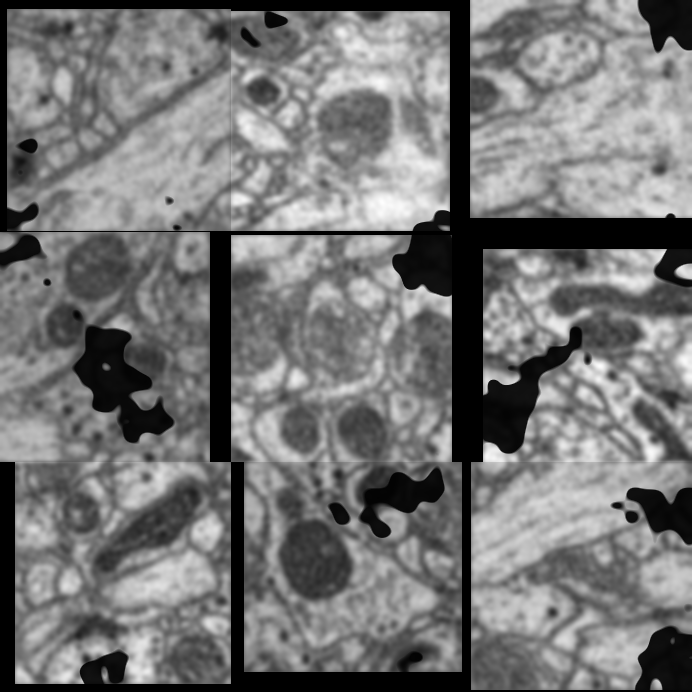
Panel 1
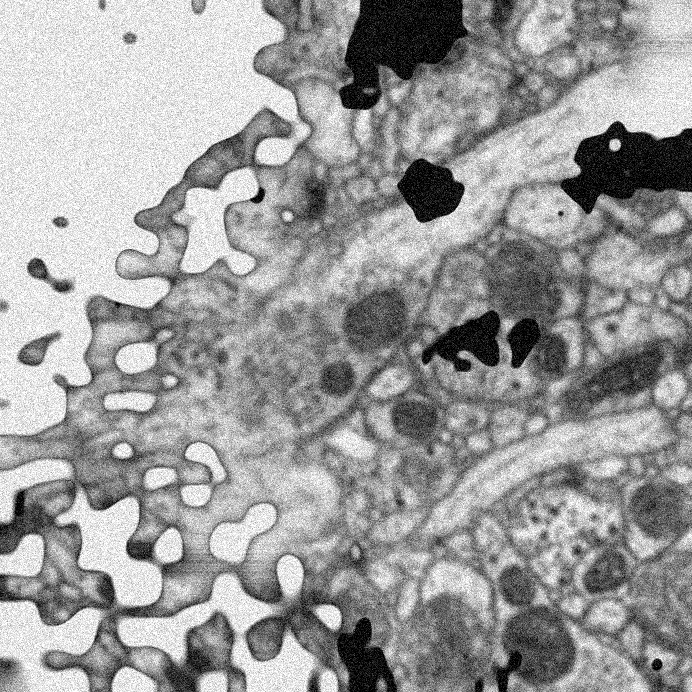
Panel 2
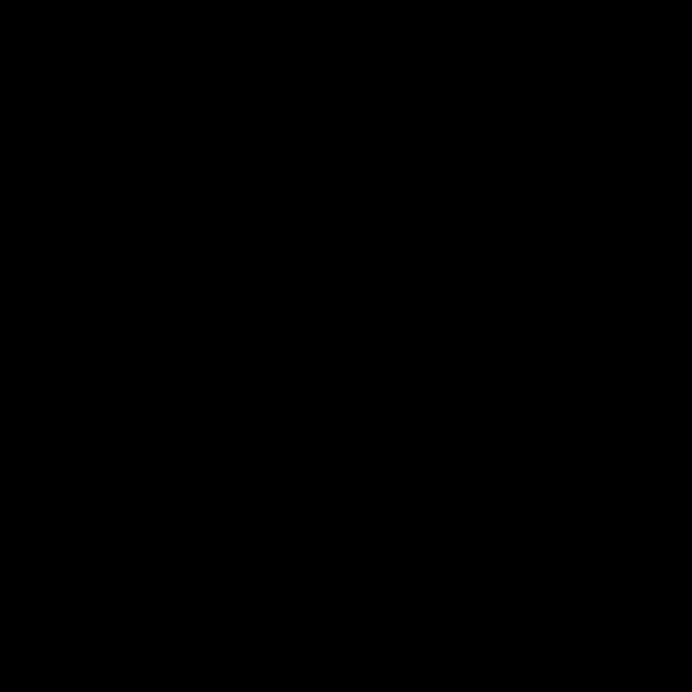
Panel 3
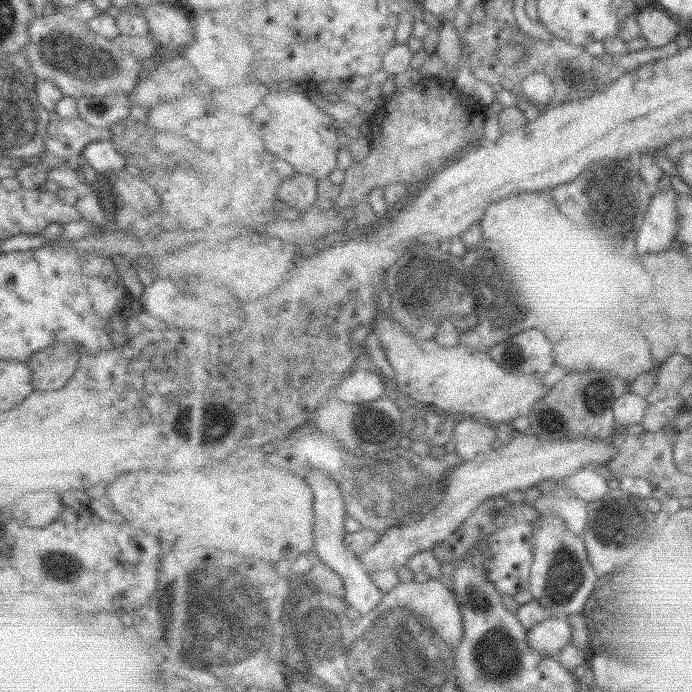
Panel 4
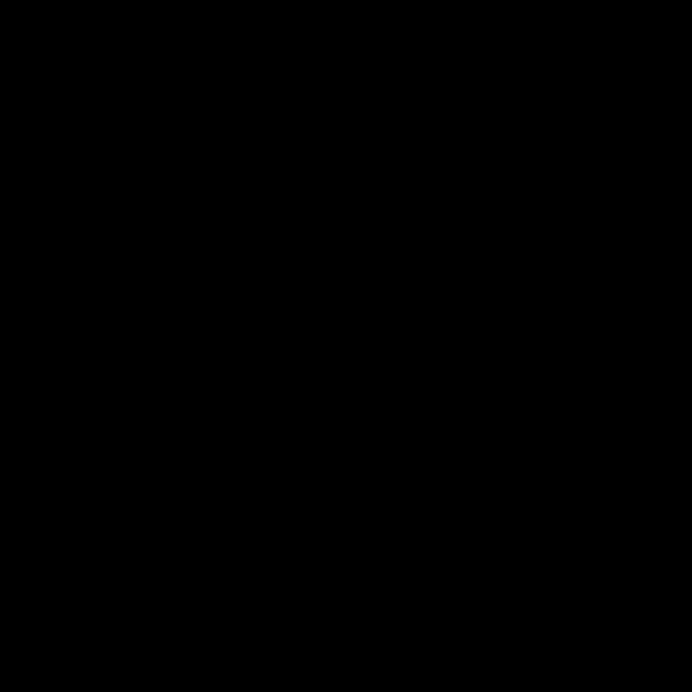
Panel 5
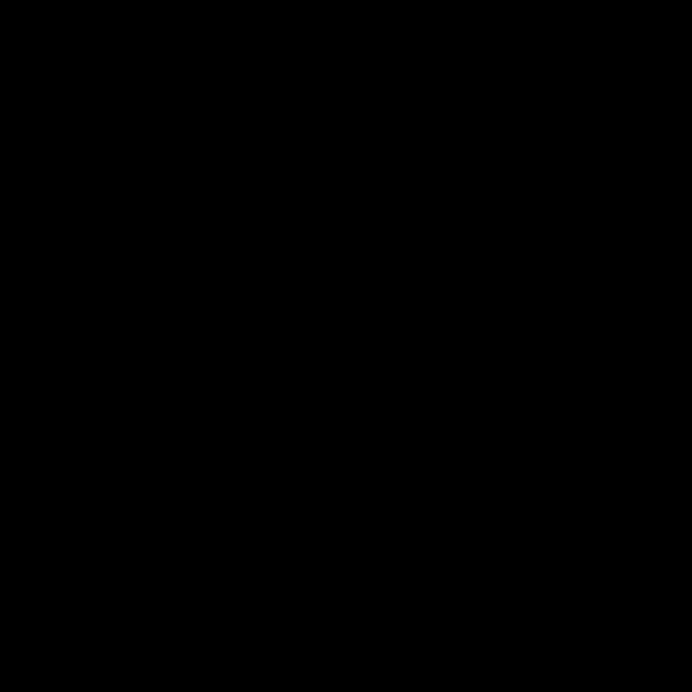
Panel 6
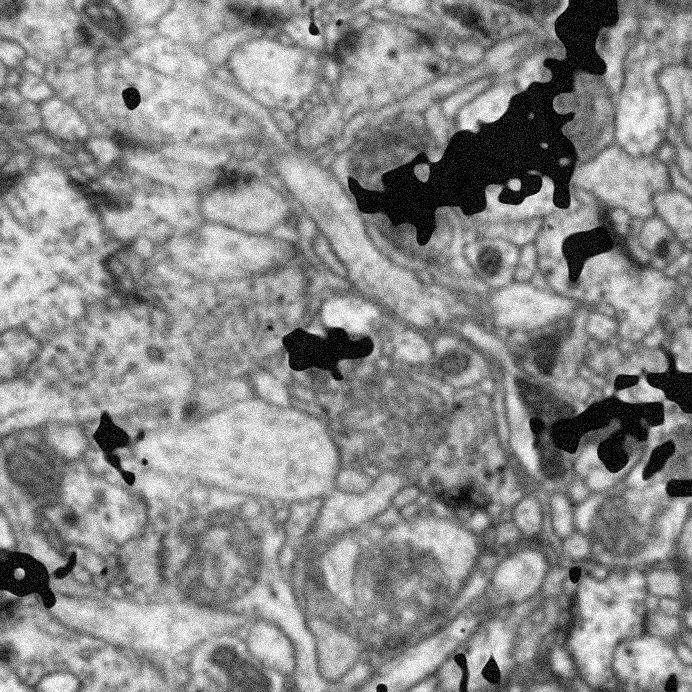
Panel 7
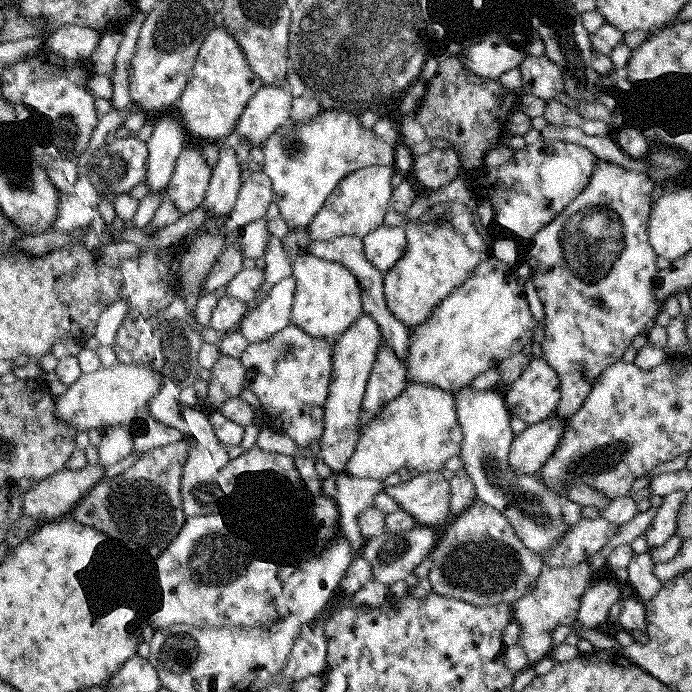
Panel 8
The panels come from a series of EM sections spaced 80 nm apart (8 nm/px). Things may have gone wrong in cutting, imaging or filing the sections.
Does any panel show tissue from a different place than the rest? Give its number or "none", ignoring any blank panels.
8

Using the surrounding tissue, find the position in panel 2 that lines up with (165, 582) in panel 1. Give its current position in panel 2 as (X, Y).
(630, 430)

